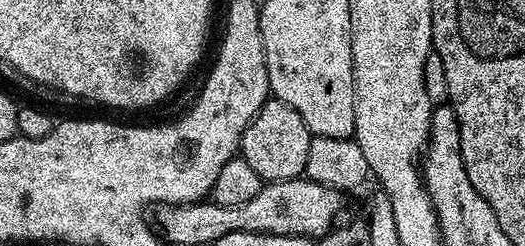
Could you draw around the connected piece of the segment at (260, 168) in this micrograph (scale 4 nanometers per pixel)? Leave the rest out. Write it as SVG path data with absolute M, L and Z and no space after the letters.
M270 99L263 103L255 119L251 119L251 123L243 131L239 156L254 169L255 175L259 175L262 182L290 181L304 174L307 151L311 148L313 136L295 107Z

